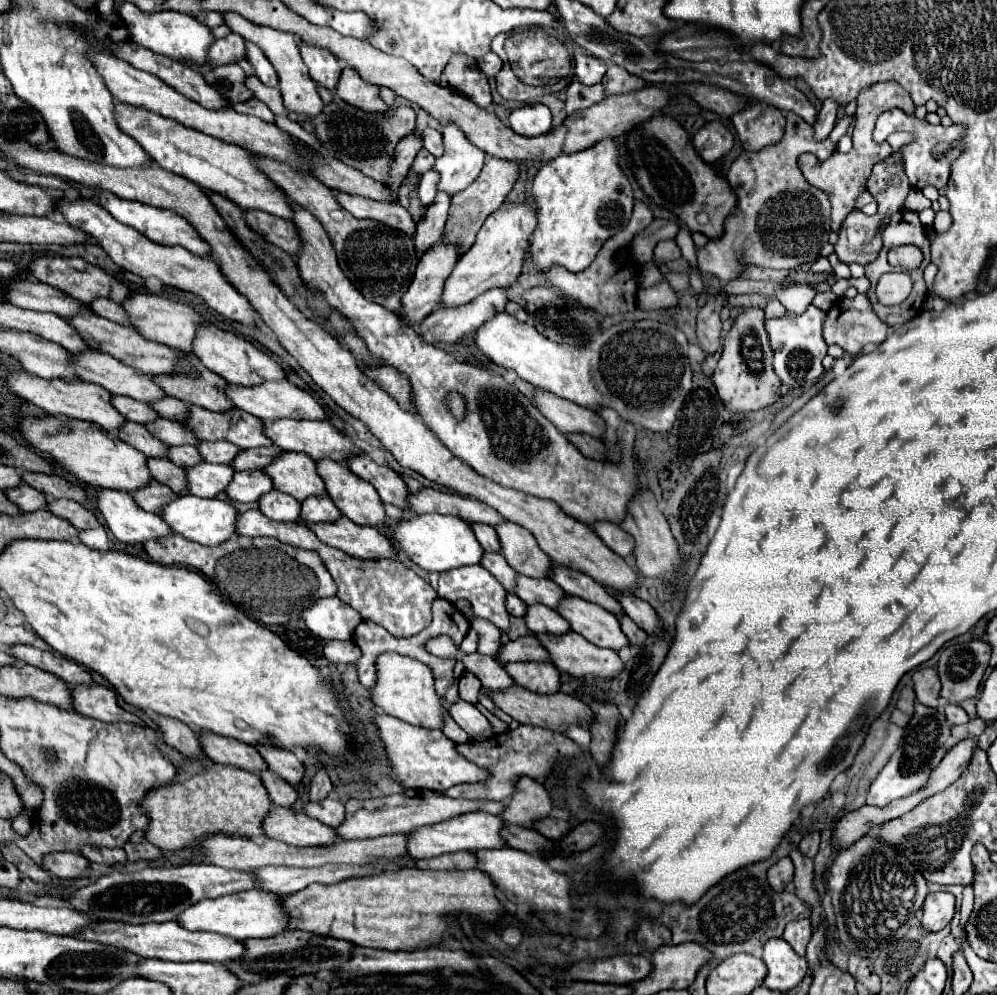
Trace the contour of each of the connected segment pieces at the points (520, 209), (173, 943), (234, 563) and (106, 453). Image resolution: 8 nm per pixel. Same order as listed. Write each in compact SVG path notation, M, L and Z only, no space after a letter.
M505 203L495 211L495 215L489 215L483 223L483 227L477 233L475 243L469 247L469 251L457 261L453 273L449 275L445 283L445 291L441 297L441 305L457 307L461 303L473 301L477 295L485 293L493 287L511 287L525 265L525 259L529 257L531 247L531 235L537 223L537 211L531 203Z
M103 921L93 927L83 929L81 933L73 933L75 937L87 939L87 941L99 941L105 945L115 945L127 951L133 951L141 957L155 957L165 961L215 961L225 963L231 959L239 959L243 955L243 941L239 939L227 939L227 935L215 935L209 931L187 931L185 927L179 927L175 921L167 923L151 923L151 925L131 925L131 923L119 923L119 921Z
M171 535L171 537L165 537L165 539L147 541L145 551L159 565L187 565L187 567L201 571L203 575L207 575L213 581L213 585L225 597L227 603L231 603L233 607L243 611L249 619L255 619L263 625L287 625L293 615L299 617L307 607L311 607L311 603L315 603L315 599L331 597L331 595L337 593L335 581L331 579L329 571L325 569L323 561L319 559L319 555L315 551L291 547L291 545L285 545L285 543L281 543L273 537L235 535L235 537L231 537L229 541L225 541L217 547L205 547L201 543L183 539L181 535Z
M71 417L23 419L21 429L23 429L25 439L35 449L51 455L69 473L73 473L75 477L79 477L81 481L85 481L89 485L135 493L155 481L155 479L151 479L151 473L147 471L147 459L149 459L147 455L143 455L129 443L123 443L121 439L111 437L99 425L93 425L89 421L79 421L79 419L71 419Z

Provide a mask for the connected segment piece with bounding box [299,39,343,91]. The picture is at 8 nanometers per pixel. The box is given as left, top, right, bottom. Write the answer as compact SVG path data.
M299 39L299 51L305 65L309 67L311 79L315 79L317 83L333 91L343 71L343 63L335 59L335 55L331 55L331 51L327 51L325 47L311 47L311 45L305 45L301 39Z

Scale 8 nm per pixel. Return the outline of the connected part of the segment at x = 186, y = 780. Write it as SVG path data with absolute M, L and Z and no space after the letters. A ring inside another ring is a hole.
M203 731L201 743L211 761L199 763L195 759L189 759L189 763L179 769L173 783L169 783L167 787L153 789L143 799L143 809L151 817L149 829L145 831L145 837L149 843L145 841L145 843L135 845L129 841L123 847L127 851L129 861L153 861L161 857L161 849L179 851L185 847L195 847L197 843L203 841L203 837L211 837L217 833L239 835L247 839L261 839L265 837L263 819L273 809L273 803L285 809L291 809L295 805L297 791L291 785L299 785L303 781L305 767L291 751L277 749L277 747L263 747L263 745L261 747L257 745L255 749L253 745L239 743L237 739L213 735L207 731ZM267 765L271 771L265 771ZM275 773L279 773L285 781Z

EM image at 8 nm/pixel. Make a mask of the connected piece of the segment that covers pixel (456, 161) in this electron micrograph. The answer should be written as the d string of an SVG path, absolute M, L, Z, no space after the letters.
M451 121L443 123L443 143L445 153L435 161L435 171L441 175L439 191L455 195L481 173L487 153L473 147L467 135L463 135Z

